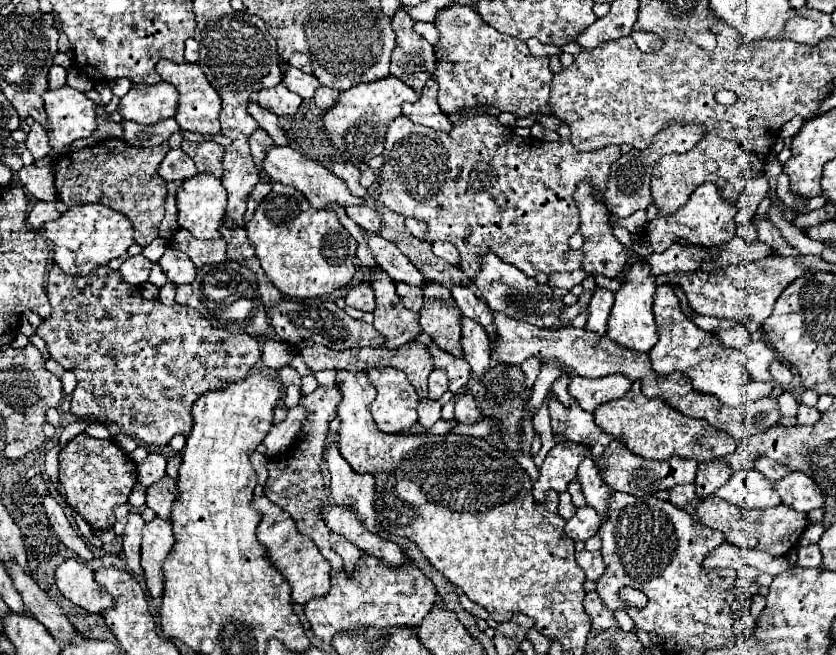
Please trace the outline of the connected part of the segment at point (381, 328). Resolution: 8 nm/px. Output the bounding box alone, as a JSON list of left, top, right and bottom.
[368,268,420,348]

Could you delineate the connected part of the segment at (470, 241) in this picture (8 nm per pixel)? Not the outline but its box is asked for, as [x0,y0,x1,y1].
[376,114,620,280]

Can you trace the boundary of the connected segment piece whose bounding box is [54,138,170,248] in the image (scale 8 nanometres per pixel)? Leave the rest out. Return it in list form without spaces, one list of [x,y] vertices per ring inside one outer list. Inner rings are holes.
[[[104,140],[92,148],[76,150],[56,158],[56,190],[66,206],[78,204],[104,204],[112,210],[122,212],[134,224],[134,242],[142,248],[154,242],[158,226],[164,218],[166,182],[158,176],[158,166],[168,152],[168,144],[154,148],[134,148],[124,140]]]

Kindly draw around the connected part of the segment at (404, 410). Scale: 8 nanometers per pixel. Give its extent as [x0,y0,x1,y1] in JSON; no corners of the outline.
[366,366,420,434]

